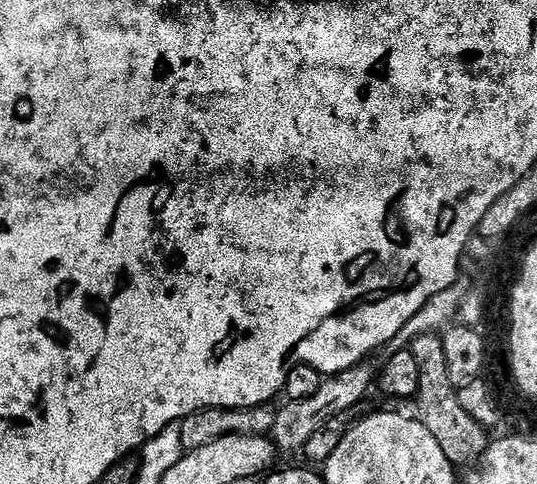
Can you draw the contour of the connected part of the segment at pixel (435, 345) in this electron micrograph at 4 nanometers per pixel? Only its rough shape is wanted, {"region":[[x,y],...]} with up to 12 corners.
{"region":[[438,333],[409,350],[417,420],[454,466],[482,460],[488,433],[448,379]]}

